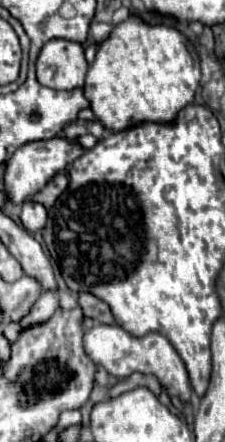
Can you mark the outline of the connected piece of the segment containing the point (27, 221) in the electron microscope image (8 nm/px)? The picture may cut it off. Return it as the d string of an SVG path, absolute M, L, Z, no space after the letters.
M25 201L21 211L21 223L27 231L41 231L47 223L47 209L35 201Z

